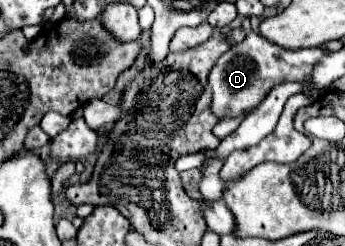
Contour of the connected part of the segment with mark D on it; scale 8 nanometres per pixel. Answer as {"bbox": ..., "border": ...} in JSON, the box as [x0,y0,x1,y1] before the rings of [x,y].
{"bbox":[209,19,329,119],"border":[[[243,19],[241,27],[247,31],[245,41],[233,45],[229,49],[229,53],[225,53],[209,73],[209,85],[213,89],[211,111],[219,119],[237,117],[243,111],[253,111],[263,101],[263,97],[269,93],[269,89],[283,81],[301,81],[301,83],[307,81],[313,71],[313,65],[329,53],[329,51],[323,51],[317,47],[315,49],[295,49],[295,51],[277,47],[271,41],[267,41],[251,31],[250,19]]]}

